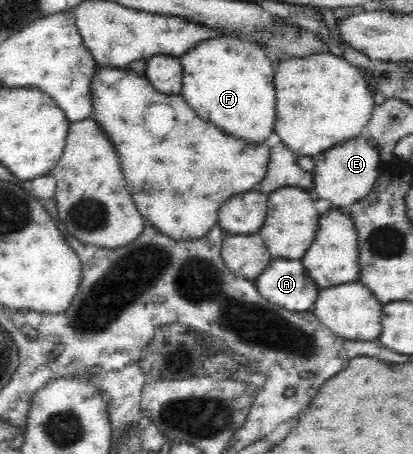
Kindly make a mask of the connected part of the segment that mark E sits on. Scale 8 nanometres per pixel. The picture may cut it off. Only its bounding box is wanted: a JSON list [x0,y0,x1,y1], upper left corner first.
[312,134,383,210]

